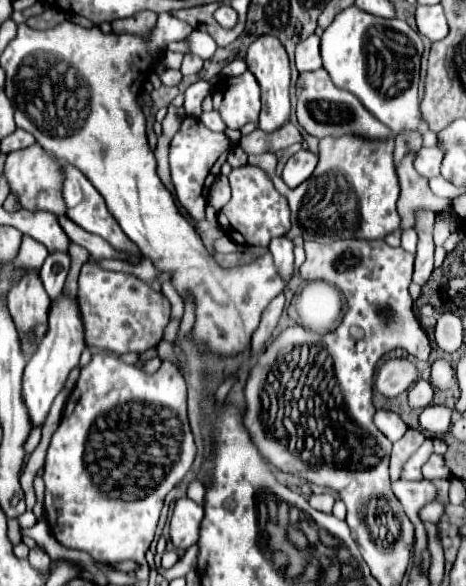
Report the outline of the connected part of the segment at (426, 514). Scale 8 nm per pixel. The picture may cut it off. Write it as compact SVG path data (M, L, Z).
M437 501L426 504L419 513L423 521L431 521L431 523L437 523L441 519L441 515L443 515L443 505Z

